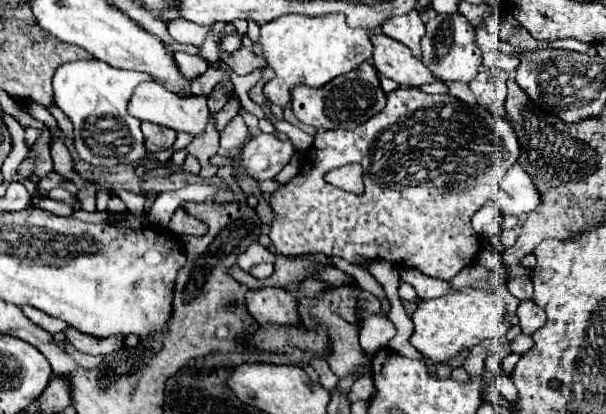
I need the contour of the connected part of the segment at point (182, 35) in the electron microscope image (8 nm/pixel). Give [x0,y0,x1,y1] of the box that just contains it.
[168,19,210,47]

